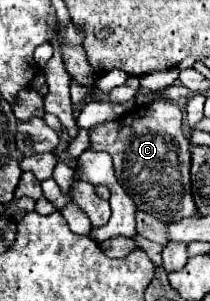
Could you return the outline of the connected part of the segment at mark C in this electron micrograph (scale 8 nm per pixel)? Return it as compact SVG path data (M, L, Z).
M163 100L163 106L155 102L141 106L133 114L125 114L119 120L97 124L89 132L89 140L91 150L107 152L113 158L117 180L139 210L163 224L183 218L183 204L193 200L189 178L191 142L183 134L183 114L175 102Z

